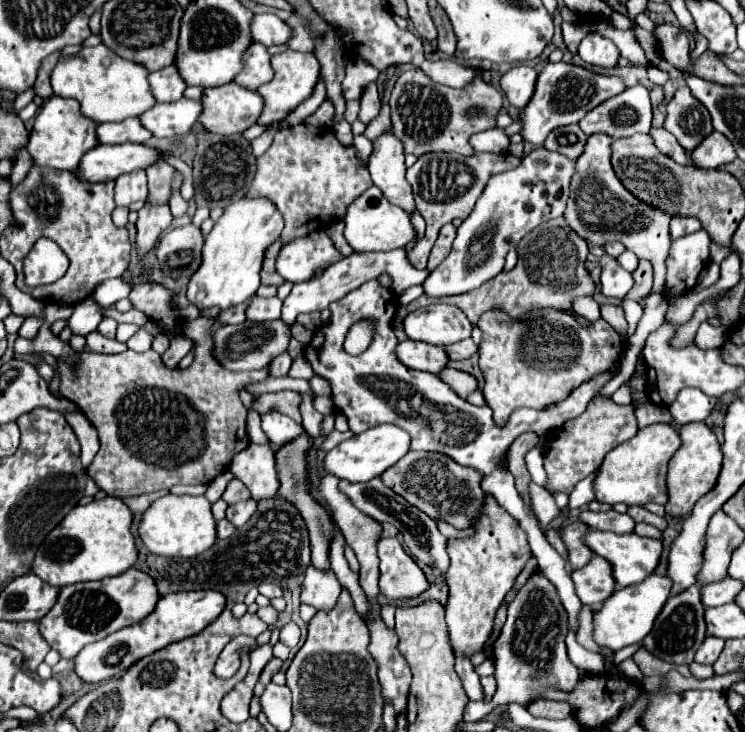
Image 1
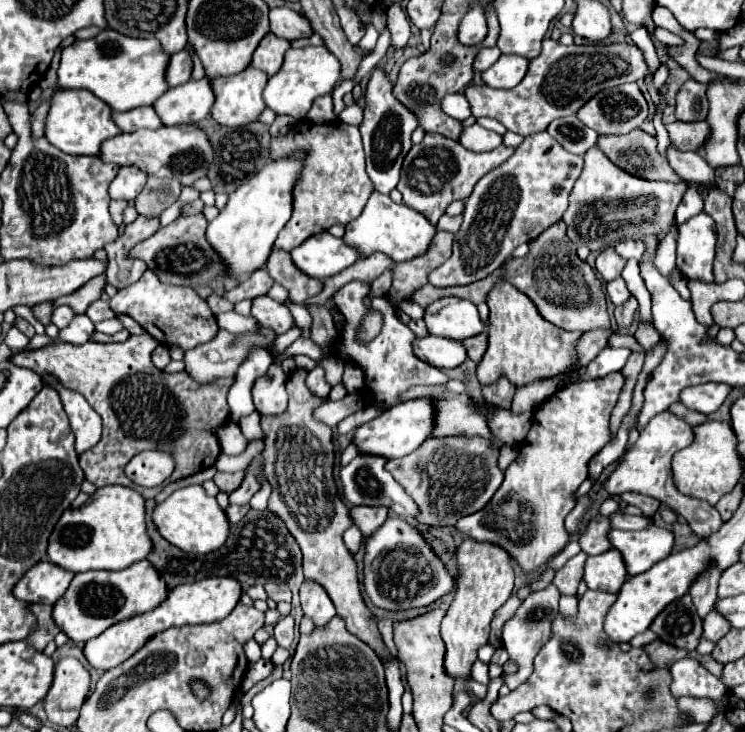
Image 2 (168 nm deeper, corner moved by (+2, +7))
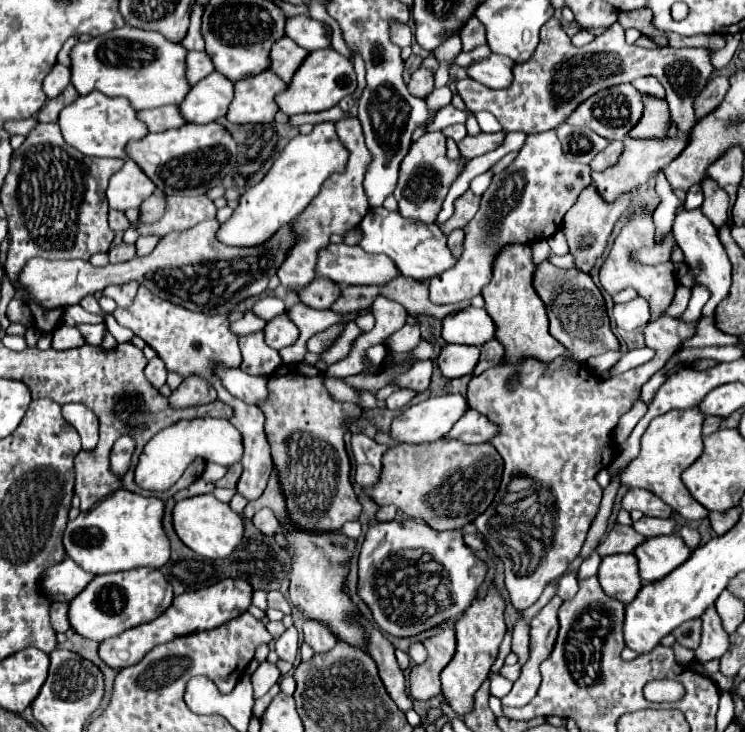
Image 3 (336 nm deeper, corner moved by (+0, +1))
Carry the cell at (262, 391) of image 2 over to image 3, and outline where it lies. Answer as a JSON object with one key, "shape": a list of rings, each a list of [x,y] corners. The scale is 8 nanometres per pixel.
{"shape":[[[219,369],[219,377],[227,391],[245,403],[257,405],[259,401],[265,401],[269,395],[267,377],[251,377],[241,369]]]}

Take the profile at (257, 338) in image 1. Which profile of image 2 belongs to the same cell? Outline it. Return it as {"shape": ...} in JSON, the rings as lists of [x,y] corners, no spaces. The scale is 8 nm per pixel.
{"shape":[[[219,329],[213,341],[185,353],[185,359],[183,359],[185,373],[189,373],[189,377],[193,377],[201,385],[207,385],[209,381],[215,381],[219,377],[233,377],[233,373],[237,371],[237,365],[245,359],[249,347],[253,345],[267,347],[273,339],[275,339],[275,333],[271,329],[261,329],[261,333],[245,333],[245,335],[233,335],[233,333],[227,333],[225,329]]]}

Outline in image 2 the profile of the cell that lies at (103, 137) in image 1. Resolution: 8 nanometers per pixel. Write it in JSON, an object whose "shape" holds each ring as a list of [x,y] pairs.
{"shape":[[[137,107],[125,113],[113,113],[115,123],[123,133],[133,133],[137,129],[159,129],[163,127],[163,121],[157,117],[153,107]]]}

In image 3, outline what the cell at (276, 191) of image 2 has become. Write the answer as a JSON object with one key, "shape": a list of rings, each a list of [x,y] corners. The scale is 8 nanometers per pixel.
{"shape":[[[319,123],[309,135],[297,135],[287,143],[279,159],[275,159],[263,181],[241,195],[231,219],[219,227],[217,239],[231,247],[257,247],[269,241],[283,225],[295,221],[295,217],[319,193],[327,175],[343,171],[345,163],[347,151],[335,135],[335,123]]]}

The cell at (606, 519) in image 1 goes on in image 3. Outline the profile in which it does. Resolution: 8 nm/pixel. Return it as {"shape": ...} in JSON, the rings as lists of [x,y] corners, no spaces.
{"shape":[[[643,517],[641,521],[633,523],[633,529],[647,539],[657,535],[669,535],[673,533],[673,527],[675,523],[671,519],[657,519],[657,517]]]}

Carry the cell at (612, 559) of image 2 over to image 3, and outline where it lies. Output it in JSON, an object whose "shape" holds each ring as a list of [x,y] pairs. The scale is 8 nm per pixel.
{"shape":[[[629,553],[603,557],[597,579],[605,595],[611,595],[621,603],[631,603],[631,599],[635,599],[637,595],[637,589],[641,587],[635,555]]]}

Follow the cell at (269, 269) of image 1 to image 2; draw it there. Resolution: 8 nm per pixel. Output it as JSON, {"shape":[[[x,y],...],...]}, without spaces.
{"shape":[[[271,251],[267,259],[269,275],[275,283],[283,285],[289,291],[289,297],[293,303],[303,305],[309,297],[315,297],[323,289],[323,281],[317,281],[305,273],[301,273],[295,265],[289,253],[283,251]]]}

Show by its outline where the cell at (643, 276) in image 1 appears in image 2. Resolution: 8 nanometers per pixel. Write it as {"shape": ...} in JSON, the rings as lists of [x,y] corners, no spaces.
{"shape":[[[631,297],[625,305],[615,307],[615,321],[617,321],[619,329],[627,329],[633,323],[633,315],[635,315],[637,307],[639,307],[639,303],[635,301],[635,297]]]}

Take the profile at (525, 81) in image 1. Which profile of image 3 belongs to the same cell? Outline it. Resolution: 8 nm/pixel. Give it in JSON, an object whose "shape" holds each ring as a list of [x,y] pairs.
{"shape":[[[493,53],[491,59],[485,59],[485,61],[471,65],[467,69],[467,73],[469,73],[469,77],[483,83],[485,87],[505,89],[513,83],[513,67],[515,67],[513,59],[507,59],[503,55]]]}

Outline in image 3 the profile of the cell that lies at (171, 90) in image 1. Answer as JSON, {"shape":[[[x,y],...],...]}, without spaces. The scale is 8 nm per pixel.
{"shape":[[[197,51],[187,53],[185,65],[187,65],[187,73],[185,75],[187,75],[187,83],[189,85],[195,85],[197,81],[201,81],[209,73],[213,73],[213,63],[207,57],[207,53],[197,53]]]}

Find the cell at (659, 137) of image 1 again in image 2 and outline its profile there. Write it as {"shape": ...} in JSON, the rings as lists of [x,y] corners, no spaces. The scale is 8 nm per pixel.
{"shape":[[[671,145],[667,149],[667,157],[669,157],[669,165],[681,179],[689,183],[697,183],[699,187],[715,187],[713,167],[693,151],[681,153]]]}

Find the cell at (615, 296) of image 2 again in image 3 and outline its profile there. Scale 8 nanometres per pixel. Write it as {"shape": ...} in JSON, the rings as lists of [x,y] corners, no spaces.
{"shape":[[[635,297],[627,303],[617,303],[613,307],[613,317],[615,317],[615,323],[619,329],[633,331],[633,329],[649,323],[649,319],[651,319],[649,303],[641,297]]]}

